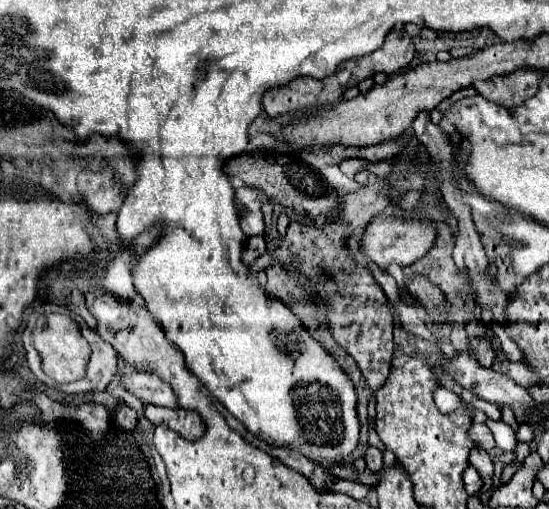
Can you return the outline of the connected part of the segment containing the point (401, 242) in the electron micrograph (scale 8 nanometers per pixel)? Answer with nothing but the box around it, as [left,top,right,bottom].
[361,217,435,269]

